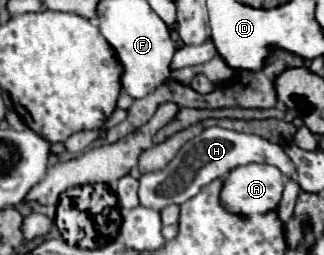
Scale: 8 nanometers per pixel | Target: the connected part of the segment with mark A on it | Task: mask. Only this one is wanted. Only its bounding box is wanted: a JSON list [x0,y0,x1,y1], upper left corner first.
[221,163,283,213]

